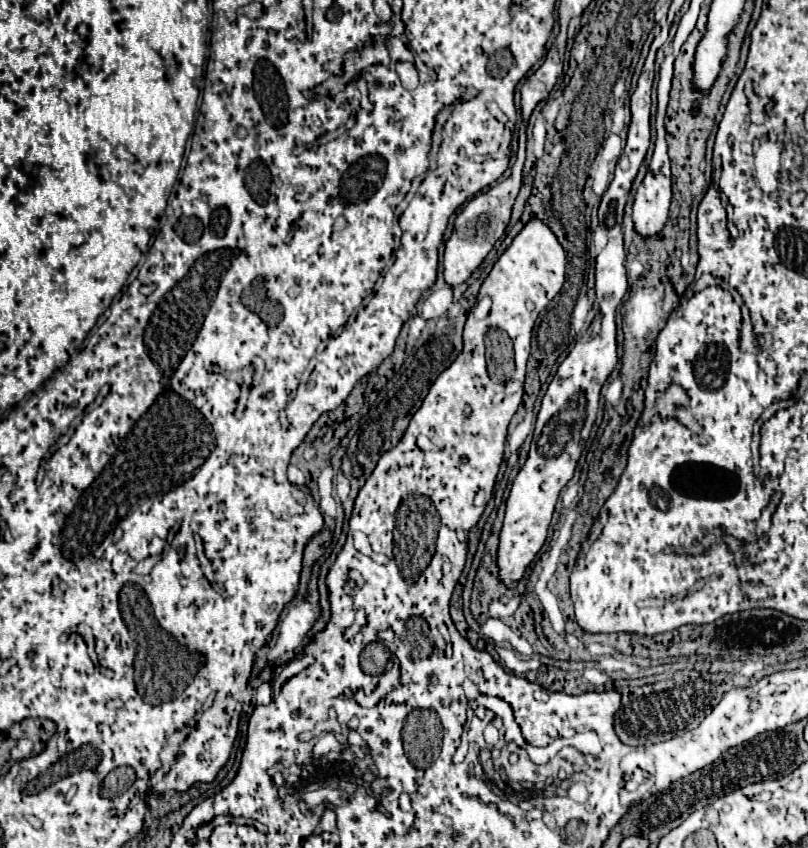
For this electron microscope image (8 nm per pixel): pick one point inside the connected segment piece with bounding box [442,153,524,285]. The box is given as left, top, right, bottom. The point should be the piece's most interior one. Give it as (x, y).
(482, 222)

